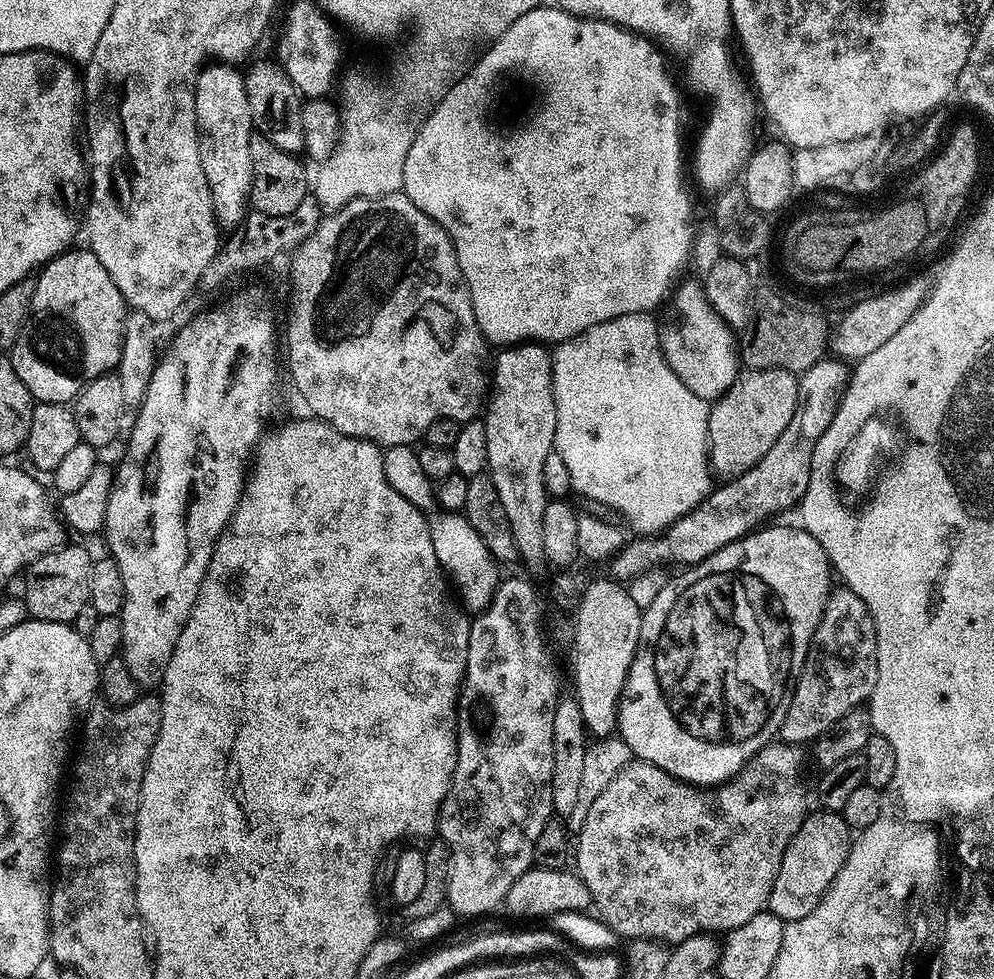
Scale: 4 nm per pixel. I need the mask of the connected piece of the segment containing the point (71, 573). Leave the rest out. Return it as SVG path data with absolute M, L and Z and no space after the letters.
M67 544L40 556L23 573L22 599L29 617L67 624L75 621L78 610L89 607L88 591L93 553L88 553L80 544Z

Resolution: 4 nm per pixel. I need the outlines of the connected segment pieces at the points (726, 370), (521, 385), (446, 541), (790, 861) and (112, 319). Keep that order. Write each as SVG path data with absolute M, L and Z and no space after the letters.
M685 279L670 297L672 309L668 321L659 325L660 349L664 351L666 362L678 378L698 397L709 402L717 400L742 371L738 355L738 340L733 329L710 306L703 287L692 280Z
M539 342L504 346L495 353L490 391L482 412L486 430L486 474L498 490L514 534L516 555L532 572L546 568L542 546L542 514L550 499L542 482L542 466L556 443L556 407L552 393L552 353Z
M444 512L439 515L436 517L433 515L430 520L432 526L430 538L434 542L434 554L441 568L444 569L447 579L454 585L458 596L460 591L459 599L463 607L469 613L479 614L494 598L496 587L500 585L501 565L492 557L490 550L486 550L486 542L478 538L478 530L470 526L464 515L460 512Z
M814 812L805 815L794 838L790 838L790 846L786 846L786 854L782 854L778 878L774 878L774 886L770 890L767 911L785 922L806 918L806 914L820 904L834 878L838 878L852 848L854 836L841 813Z
M84 246L75 248L61 252L39 269L32 311L24 323L24 331L10 349L12 365L18 378L22 378L26 390L30 390L33 401L41 404L68 404L75 401L85 381L109 375L120 363L122 354L126 315L122 294L118 286L114 286L114 278L106 274L106 266L98 262L92 251Z

